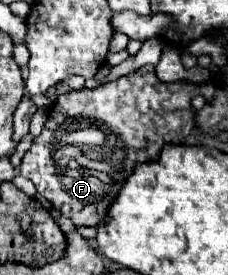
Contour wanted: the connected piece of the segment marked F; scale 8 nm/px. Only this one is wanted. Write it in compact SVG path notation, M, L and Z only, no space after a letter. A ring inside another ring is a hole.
M151 70L145 72L145 76L133 72L95 90L83 88L59 96L57 110L53 108L49 112L43 132L33 140L33 146L23 156L23 162L19 166L21 176L29 178L37 186L37 192L43 198L47 198L55 210L73 220L77 228L97 226L107 216L123 182L133 174L135 166L141 162L153 162L155 158L159 158L159 152L165 144L181 144L185 136L193 130L195 126L193 124L195 110L191 108L193 86L195 84L191 82L173 82L173 84L161 82ZM89 130L99 130L99 134L103 134L103 144L89 144L89 142L85 144L85 138L81 134Z

